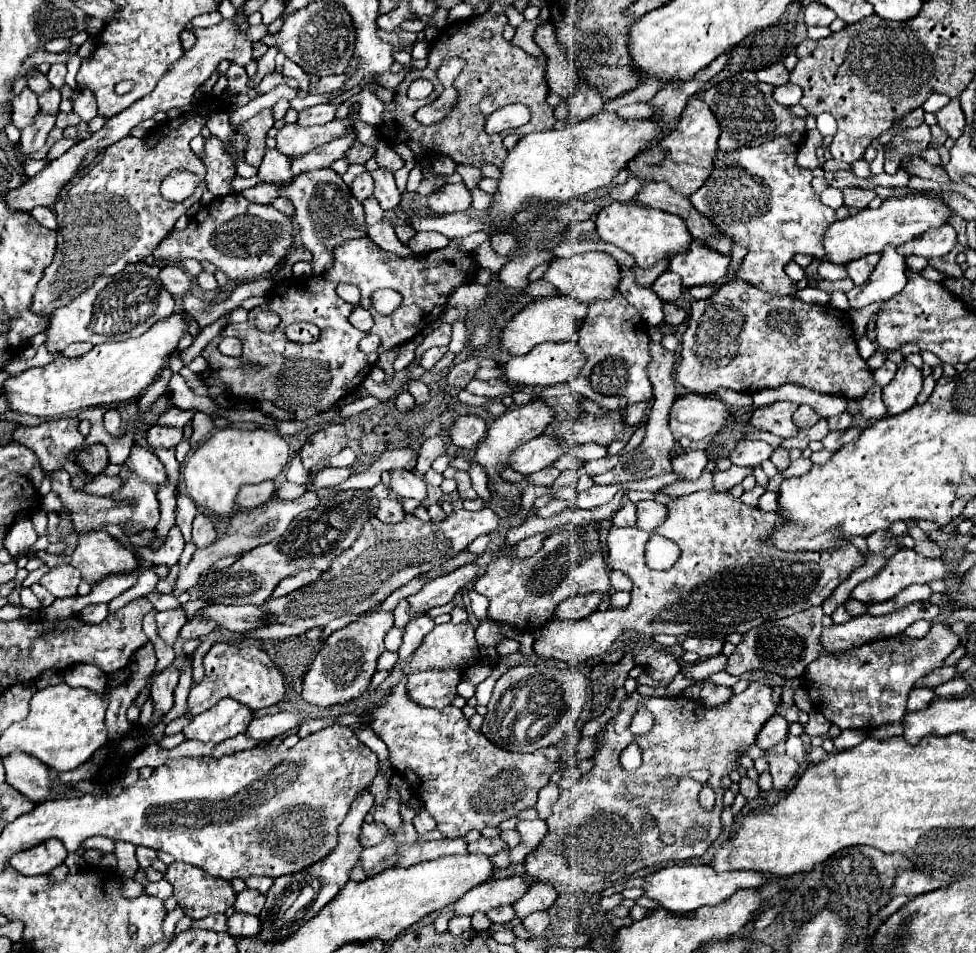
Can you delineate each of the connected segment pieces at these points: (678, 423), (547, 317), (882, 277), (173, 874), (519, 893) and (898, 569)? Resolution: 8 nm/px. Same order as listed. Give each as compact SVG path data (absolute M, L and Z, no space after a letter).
M697 393L681 395L671 407L673 437L689 437L691 441L713 437L713 433L719 433L725 427L727 415L729 411L715 397Z
M559 295L559 297L539 297L529 301L519 313L515 313L507 325L499 331L499 345L509 355L527 355L535 345L545 341L577 341L577 331L587 315L587 305L579 303L573 297Z
M887 247L881 253L881 261L877 263L869 281L861 287L853 287L851 291L847 291L847 299L851 307L861 309L871 303L887 301L893 295L897 295L907 283L905 269L907 269L905 257L899 255L895 247Z
M173 861L167 867L167 873L163 877L173 885L173 897L177 899L179 907L185 911L185 915L189 915L193 919L203 919L213 913L225 913L229 907L233 907L235 897L237 897L237 893L231 887L231 881L213 877L195 865L185 865L185 863Z
M511 875L505 879L491 879L485 881L471 891L467 891L453 907L455 915L473 915L477 911L487 913L489 909L501 907L501 905L513 905L517 899L521 899L529 889L527 879L519 875Z
M899 549L887 563L885 567L871 579L861 581L853 591L851 597L871 605L871 603L881 603L887 599L893 599L893 595L897 595L901 589L913 585L913 583L929 583L929 581L943 580L946 577L946 568L941 558L929 558L915 553L913 549Z

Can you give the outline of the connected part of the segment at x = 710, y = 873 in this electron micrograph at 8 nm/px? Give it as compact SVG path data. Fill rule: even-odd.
M671 865L661 871L655 871L645 879L645 895L655 899L661 907L671 913L685 915L703 905L719 905L727 901L739 889L759 889L765 883L763 873L757 871L725 871L717 873L711 865Z

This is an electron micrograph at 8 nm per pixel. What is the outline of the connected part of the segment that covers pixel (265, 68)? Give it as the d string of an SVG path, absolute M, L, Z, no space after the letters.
M269 47L269 51L265 53L265 57L261 57L257 63L259 63L259 69L255 73L255 77L247 83L247 87L257 87L261 83L261 79L271 73L275 69L275 55L279 52L277 47Z

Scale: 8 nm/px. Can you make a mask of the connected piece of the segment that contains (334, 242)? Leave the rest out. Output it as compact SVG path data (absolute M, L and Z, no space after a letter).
M317 169L307 171L293 179L293 183L285 189L283 197L289 197L295 205L295 221L299 227L299 235L303 245L313 253L313 273L321 275L333 265L333 251L347 239L367 237L367 223L363 205L351 195L351 189L343 183L341 175L333 169Z

